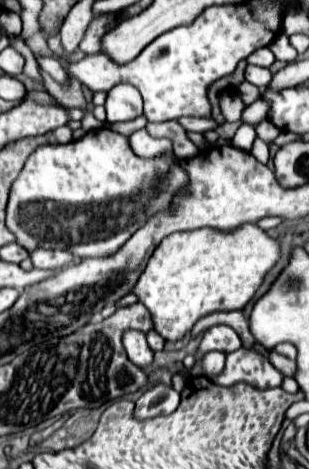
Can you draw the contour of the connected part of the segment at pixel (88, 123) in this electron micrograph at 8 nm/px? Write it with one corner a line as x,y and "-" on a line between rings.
88,108
84,110
84,117
81,121
82,129
86,132
99,129
103,126
103,123
99,122
93,115
92,111

